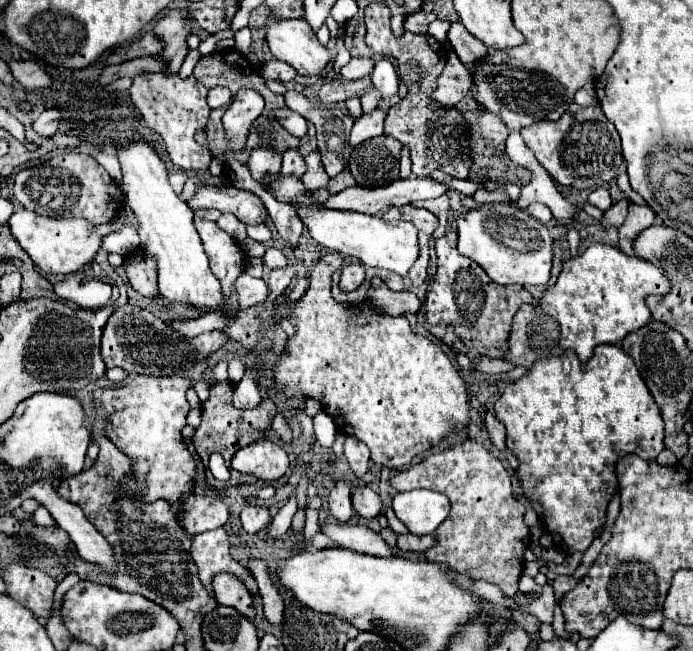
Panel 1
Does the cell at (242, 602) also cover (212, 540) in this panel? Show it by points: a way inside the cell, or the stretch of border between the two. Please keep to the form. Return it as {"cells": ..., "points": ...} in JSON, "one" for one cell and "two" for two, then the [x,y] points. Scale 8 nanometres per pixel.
{"cells":"two","points":[[213,594],[213,579],[217,575],[228,573],[230,576],[240,579],[243,582],[245,589],[247,589],[247,591],[252,596]]}

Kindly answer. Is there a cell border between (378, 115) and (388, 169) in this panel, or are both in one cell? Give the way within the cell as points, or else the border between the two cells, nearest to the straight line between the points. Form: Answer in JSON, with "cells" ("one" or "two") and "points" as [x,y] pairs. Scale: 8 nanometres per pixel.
{"cells":"two","points":[[353,148],[363,143],[363,141],[374,139],[375,137],[385,134]]}

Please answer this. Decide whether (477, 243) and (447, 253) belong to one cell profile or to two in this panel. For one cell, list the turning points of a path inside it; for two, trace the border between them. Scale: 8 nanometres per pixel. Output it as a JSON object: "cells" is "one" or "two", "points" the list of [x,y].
{"cells":"two","points":[[456,231],[457,235],[459,235],[459,253],[480,265],[484,269],[484,274],[489,276],[490,280],[493,280]]}

